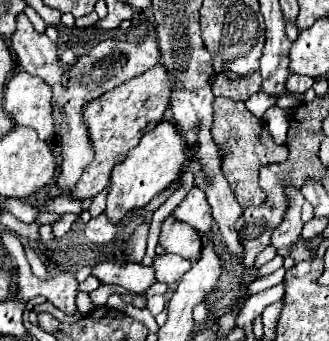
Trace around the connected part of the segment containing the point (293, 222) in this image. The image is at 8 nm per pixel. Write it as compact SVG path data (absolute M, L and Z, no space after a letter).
M288 186L288 198L292 200L290 208L284 214L282 224L272 232L274 248L288 248L288 246L292 246L296 242L296 238L300 236L302 226L304 226L304 222L300 220L300 210L302 210L302 204L304 204L302 192L294 190L292 186Z

